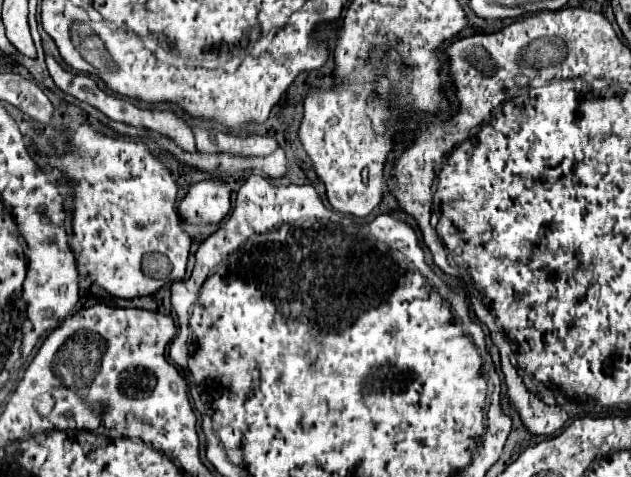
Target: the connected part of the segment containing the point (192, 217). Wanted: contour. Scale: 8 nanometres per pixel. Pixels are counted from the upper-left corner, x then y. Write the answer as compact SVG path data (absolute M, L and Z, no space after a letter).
M206 179L190 187L180 203L180 217L188 223L218 223L230 211L230 185L222 179Z

